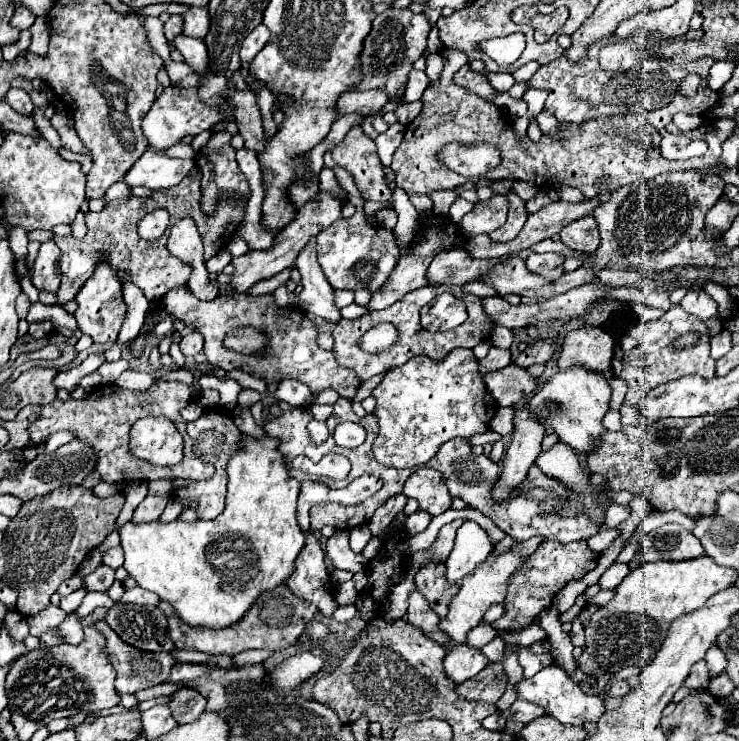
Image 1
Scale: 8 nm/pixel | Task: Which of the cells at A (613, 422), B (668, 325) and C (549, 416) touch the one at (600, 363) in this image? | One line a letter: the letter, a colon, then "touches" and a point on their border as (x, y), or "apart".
A: apart
B: touches (611, 354)
C: touches (582, 367)

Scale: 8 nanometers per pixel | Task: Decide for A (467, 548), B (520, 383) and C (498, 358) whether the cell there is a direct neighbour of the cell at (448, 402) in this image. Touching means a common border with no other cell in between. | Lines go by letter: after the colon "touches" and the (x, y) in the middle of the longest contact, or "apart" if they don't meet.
A: apart
B: touches (489, 391)
C: touches (478, 368)

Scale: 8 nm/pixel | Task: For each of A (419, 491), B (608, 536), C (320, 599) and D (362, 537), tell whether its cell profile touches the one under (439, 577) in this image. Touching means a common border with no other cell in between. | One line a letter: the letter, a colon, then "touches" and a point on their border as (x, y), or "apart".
A: apart
B: apart
C: apart
D: apart

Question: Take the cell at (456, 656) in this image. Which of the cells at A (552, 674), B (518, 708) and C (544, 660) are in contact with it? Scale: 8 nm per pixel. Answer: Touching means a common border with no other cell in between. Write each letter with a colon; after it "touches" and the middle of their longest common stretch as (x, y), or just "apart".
A: apart
B: apart
C: apart

